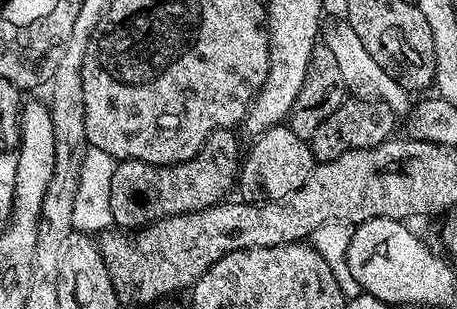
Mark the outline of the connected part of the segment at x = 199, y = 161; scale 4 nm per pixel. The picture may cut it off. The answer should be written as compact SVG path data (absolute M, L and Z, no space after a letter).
M218 129L206 137L202 149L193 159L185 163L172 163L169 167L159 167L137 159L121 159L114 169L114 177L110 177L110 213L113 224L120 229L139 229L156 223L159 219L168 219L172 215L190 215L194 211L204 211L221 202L228 190L238 183L242 162L242 147L236 140L237 132L232 129Z

